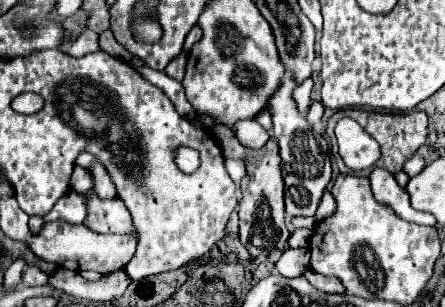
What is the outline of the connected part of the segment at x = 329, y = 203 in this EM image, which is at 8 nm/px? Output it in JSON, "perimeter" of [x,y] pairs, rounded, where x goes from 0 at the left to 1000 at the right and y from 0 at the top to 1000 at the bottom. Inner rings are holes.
{"perimeter":[[[730,622],[726,642],[721,642],[721,661],[717,661],[717,674],[712,674],[708,707],[712,707],[712,720],[721,720],[721,713],[739,707],[748,687],[753,687],[753,648],[748,648],[748,635],[744,635],[739,622]]]}

